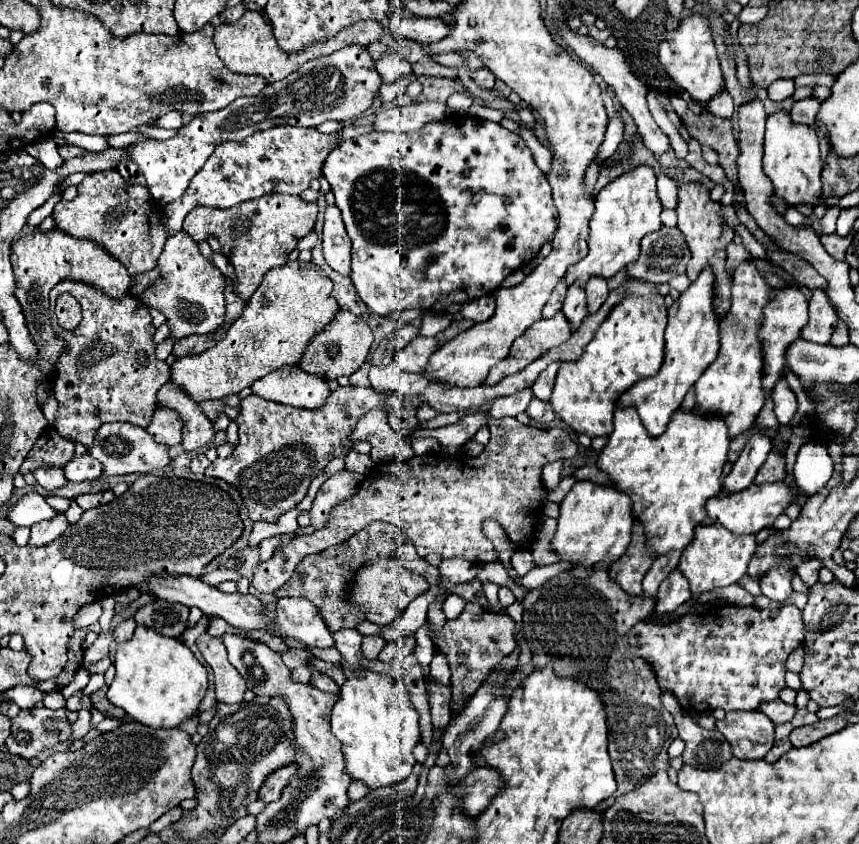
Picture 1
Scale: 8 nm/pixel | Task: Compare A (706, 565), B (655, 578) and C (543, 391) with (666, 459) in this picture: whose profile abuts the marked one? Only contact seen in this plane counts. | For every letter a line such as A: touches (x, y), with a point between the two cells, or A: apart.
A: touches (692, 537)
B: touches (666, 553)
C: apart

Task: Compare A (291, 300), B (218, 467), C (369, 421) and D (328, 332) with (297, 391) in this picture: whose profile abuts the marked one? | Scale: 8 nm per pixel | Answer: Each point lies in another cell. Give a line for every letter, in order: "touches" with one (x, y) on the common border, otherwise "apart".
A: touches (271, 372)
B: touches (289, 404)
C: apart
D: touches (311, 373)

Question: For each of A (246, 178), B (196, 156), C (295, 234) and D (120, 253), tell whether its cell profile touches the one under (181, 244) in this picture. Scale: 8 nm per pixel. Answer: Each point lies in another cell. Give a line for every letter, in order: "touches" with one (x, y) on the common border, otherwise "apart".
A: touches (175, 234)
B: apart
C: touches (189, 236)
D: touches (156, 263)

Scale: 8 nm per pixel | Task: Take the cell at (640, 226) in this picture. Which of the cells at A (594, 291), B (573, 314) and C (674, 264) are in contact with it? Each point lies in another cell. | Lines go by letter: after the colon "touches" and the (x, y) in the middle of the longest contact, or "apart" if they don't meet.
A: touches (594, 277)
B: touches (577, 287)
C: touches (640, 245)

